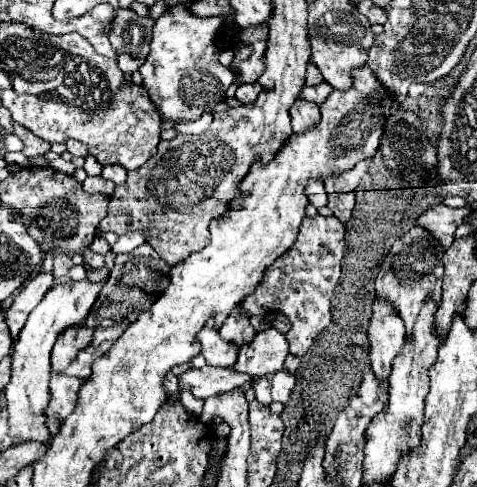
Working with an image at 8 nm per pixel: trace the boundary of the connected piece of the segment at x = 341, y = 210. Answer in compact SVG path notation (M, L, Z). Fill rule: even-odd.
M331 193L328 194L327 207L333 211L333 215L347 225L351 219L351 211L355 207L355 193Z

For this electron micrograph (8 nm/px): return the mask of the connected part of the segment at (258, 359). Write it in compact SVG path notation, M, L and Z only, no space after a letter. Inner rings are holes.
M275 327L255 333L251 343L239 347L239 359L235 363L237 371L249 375L267 375L283 369L285 357L289 353L287 339Z

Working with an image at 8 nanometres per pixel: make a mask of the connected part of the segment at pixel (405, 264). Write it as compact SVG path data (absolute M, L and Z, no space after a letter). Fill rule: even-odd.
M413 227L407 231L401 239L397 239L389 251L389 255L383 259L379 267L379 275L375 279L377 297L385 303L389 303L393 309L397 309L399 317L405 321L407 335L413 333L413 327L417 323L417 315L425 301L431 297L435 305L441 305L441 279L443 279L443 253L445 249L427 235L421 227Z

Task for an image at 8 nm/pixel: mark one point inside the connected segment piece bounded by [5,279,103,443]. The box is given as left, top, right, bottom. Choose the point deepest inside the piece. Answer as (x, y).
(67, 304)

